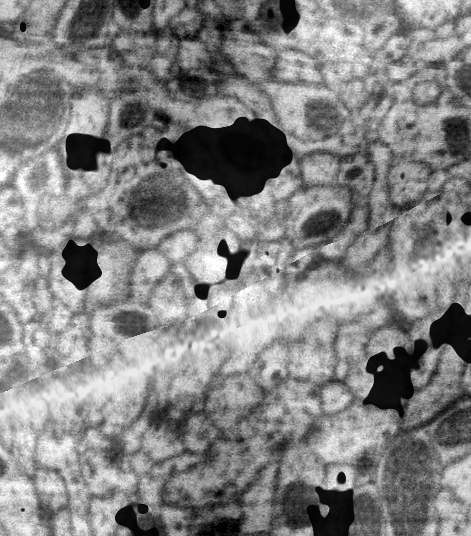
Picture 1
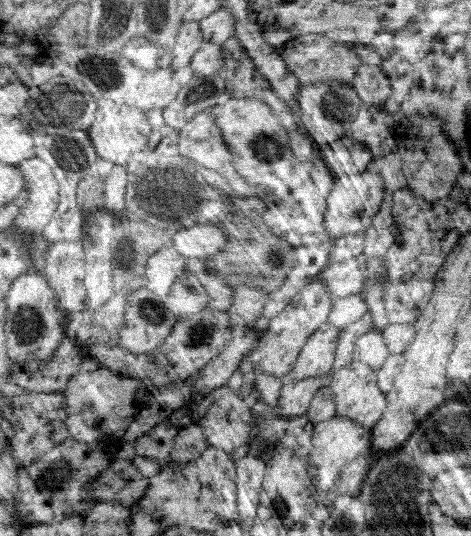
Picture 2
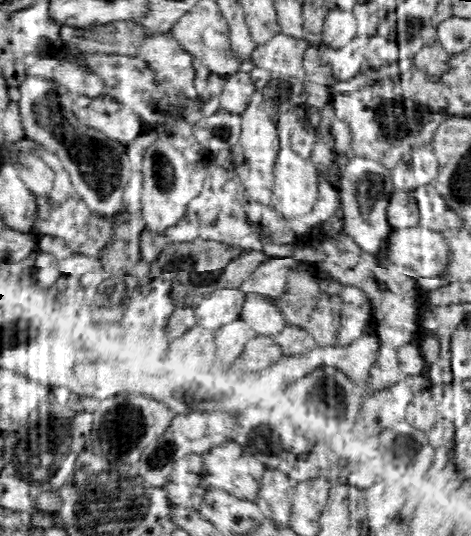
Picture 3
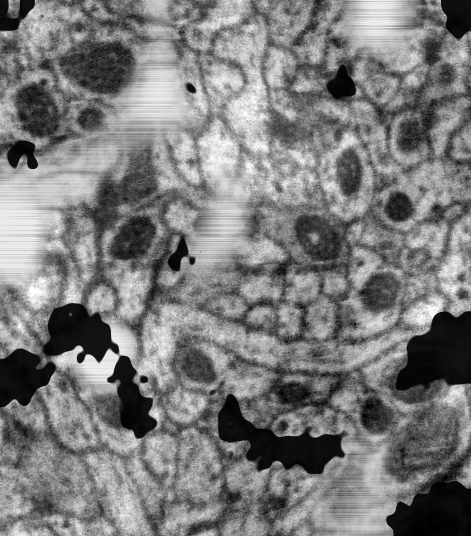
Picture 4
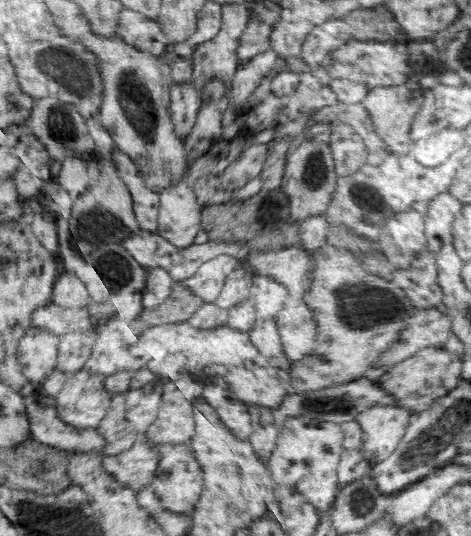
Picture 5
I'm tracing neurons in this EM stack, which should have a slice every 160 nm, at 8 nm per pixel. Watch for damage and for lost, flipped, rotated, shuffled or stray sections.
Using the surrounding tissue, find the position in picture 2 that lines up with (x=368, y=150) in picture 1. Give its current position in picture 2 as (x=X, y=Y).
(x=385, y=143)

